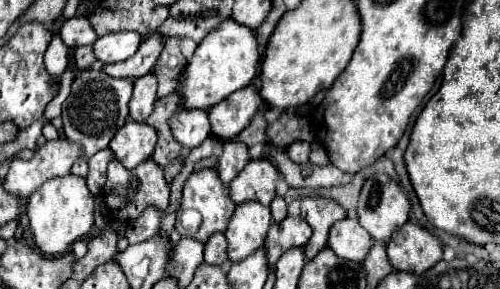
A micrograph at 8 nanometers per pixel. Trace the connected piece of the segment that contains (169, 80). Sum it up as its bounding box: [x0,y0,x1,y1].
[154,37,186,97]

